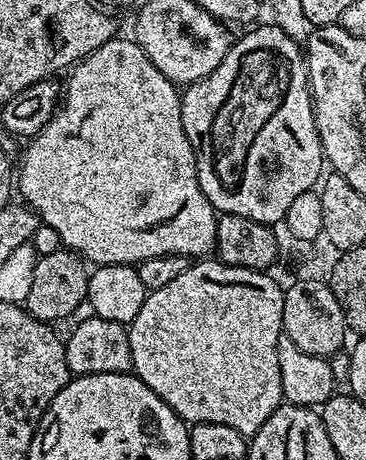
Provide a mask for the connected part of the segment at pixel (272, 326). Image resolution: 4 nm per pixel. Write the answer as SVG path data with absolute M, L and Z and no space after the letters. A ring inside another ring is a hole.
M201 259L189 264L187 271L183 271L183 275L178 275L172 283L167 283L167 287L152 290L146 296L143 307L139 307L139 315L135 315L135 319L129 322L127 328L131 343L132 372L143 383L147 383L147 387L151 387L151 391L155 391L159 399L166 401L181 416L182 421L193 425L224 423L227 427L235 427L235 431L239 431L249 439L259 431L259 427L263 427L263 423L267 423L267 419L271 419L271 415L283 403L281 380L279 379L279 339L283 336L281 324L283 323L285 295L282 286L277 286L269 276L268 272L259 269L225 265L219 259Z

